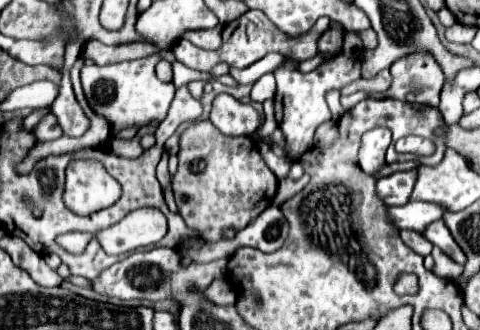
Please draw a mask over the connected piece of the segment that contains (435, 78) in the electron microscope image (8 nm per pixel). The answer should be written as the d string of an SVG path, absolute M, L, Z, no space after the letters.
M414 53L412 57L404 57L404 61L396 61L390 71L392 85L386 91L388 97L434 107L440 103L444 75L432 57L428 57L428 53Z

